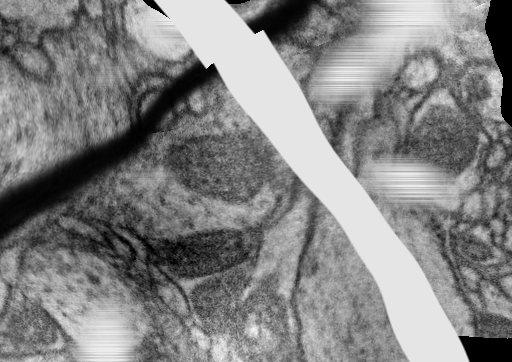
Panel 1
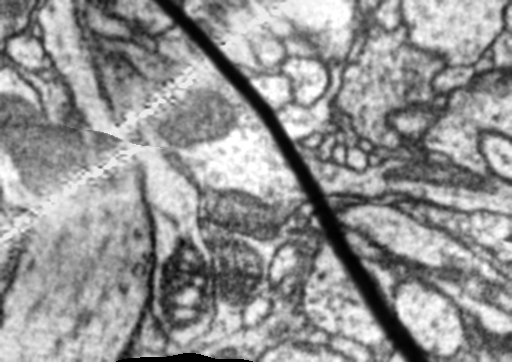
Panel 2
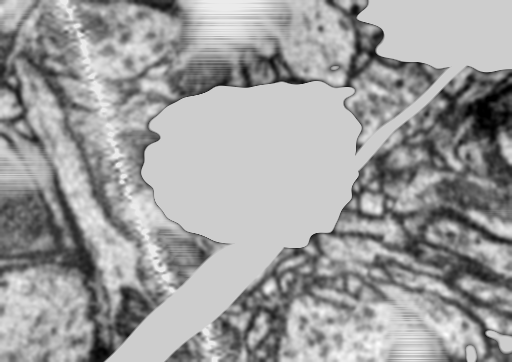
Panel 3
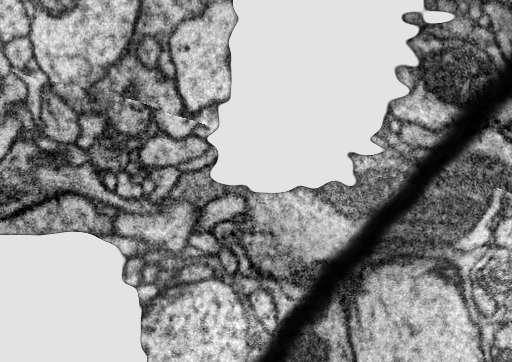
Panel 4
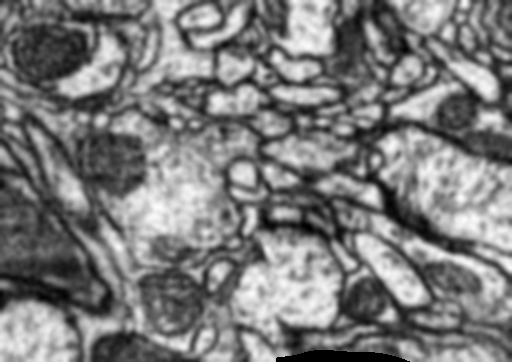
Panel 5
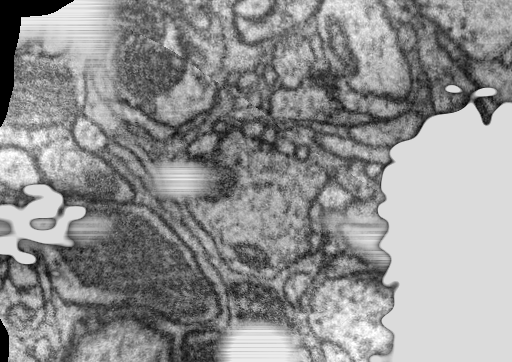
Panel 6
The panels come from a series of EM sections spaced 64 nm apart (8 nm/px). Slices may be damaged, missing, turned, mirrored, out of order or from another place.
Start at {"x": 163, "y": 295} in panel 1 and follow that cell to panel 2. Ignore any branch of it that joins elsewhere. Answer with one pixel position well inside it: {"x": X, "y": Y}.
{"x": 288, "y": 258}

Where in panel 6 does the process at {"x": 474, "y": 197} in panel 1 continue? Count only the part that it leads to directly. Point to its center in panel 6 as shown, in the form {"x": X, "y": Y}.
{"x": 24, "y": 275}

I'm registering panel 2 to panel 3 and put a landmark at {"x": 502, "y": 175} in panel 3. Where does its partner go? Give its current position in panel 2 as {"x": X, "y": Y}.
{"x": 475, "y": 162}

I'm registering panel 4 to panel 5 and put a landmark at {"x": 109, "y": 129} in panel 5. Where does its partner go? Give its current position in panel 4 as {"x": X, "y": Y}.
{"x": 397, "y": 165}

